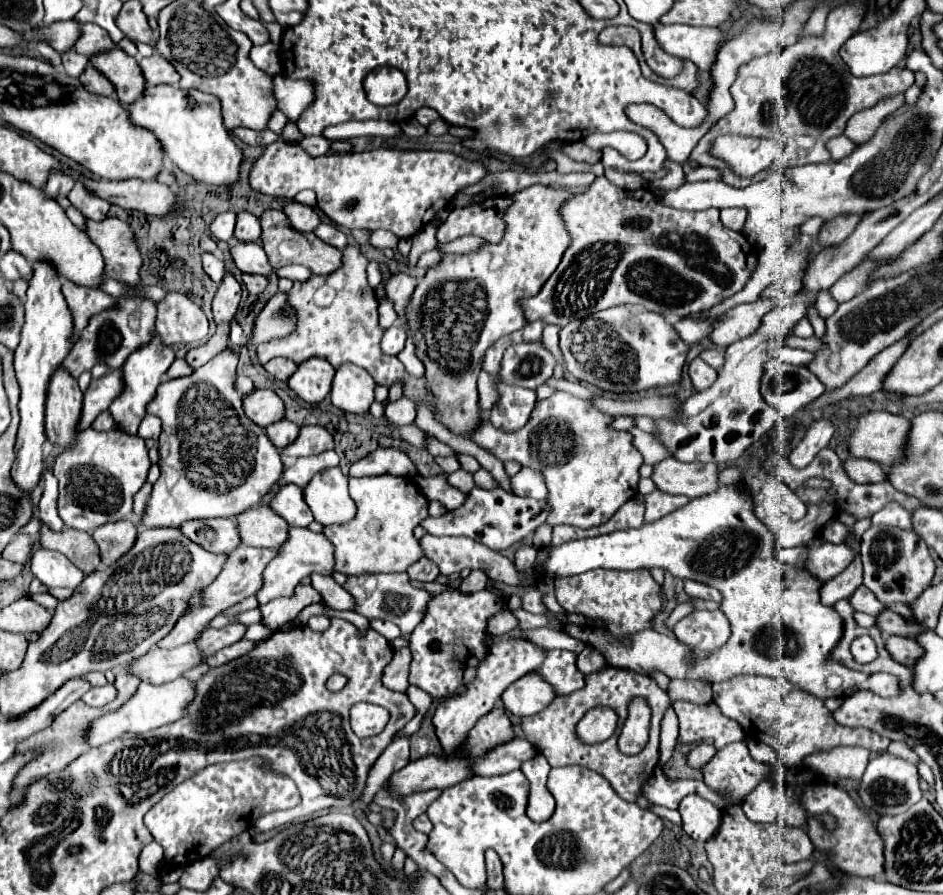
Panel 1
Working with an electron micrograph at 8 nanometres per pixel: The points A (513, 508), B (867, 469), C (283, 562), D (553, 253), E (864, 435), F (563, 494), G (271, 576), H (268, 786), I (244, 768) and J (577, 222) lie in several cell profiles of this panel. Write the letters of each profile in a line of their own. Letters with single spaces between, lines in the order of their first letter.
A
B
C G
D
E
F
H I
J

